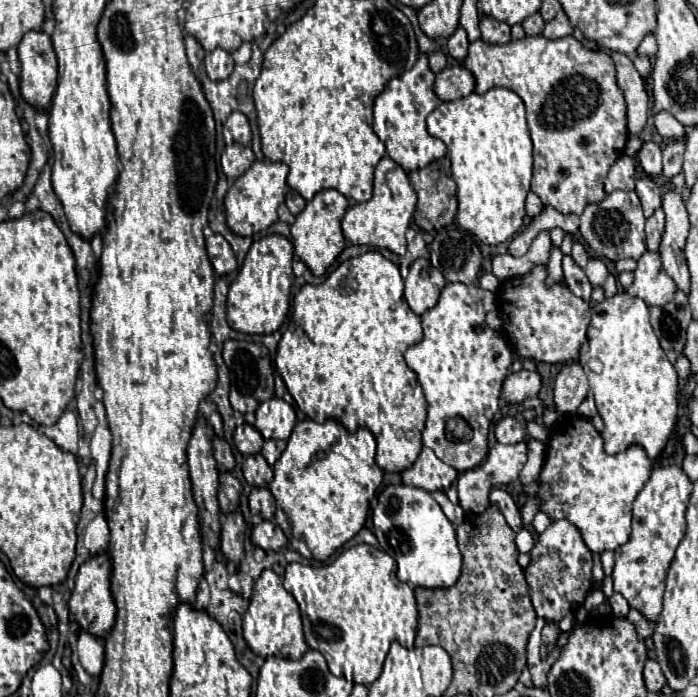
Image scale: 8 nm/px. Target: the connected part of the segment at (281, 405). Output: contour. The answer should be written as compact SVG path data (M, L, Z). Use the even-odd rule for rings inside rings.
M281 398L261 402L255 416L257 416L255 428L263 434L265 440L287 440L297 424L293 406L289 406Z

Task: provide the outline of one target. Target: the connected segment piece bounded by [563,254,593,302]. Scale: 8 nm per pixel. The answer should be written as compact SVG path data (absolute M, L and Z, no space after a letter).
M565 254L565 256L563 256L563 276L565 276L563 280L565 280L567 288L569 288L575 296L579 296L579 298L583 298L583 300L589 302L593 286L591 286L591 282L587 280L585 270L575 264L575 260L571 258L571 254Z

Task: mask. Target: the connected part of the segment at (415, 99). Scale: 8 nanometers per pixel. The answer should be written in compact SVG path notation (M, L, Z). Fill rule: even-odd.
M419 54L415 66L399 76L393 76L373 104L373 130L383 140L389 158L393 158L405 172L425 168L429 162L443 158L447 146L427 132L425 118L441 104L433 90L435 74L429 68L429 56Z

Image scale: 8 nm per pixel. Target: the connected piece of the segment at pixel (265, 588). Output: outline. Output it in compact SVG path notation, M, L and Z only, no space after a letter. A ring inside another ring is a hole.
M263 570L253 586L251 604L243 616L243 636L249 648L263 658L279 656L287 660L299 660L309 650L303 638L299 606L295 598L283 588L281 576L277 576L273 570Z

